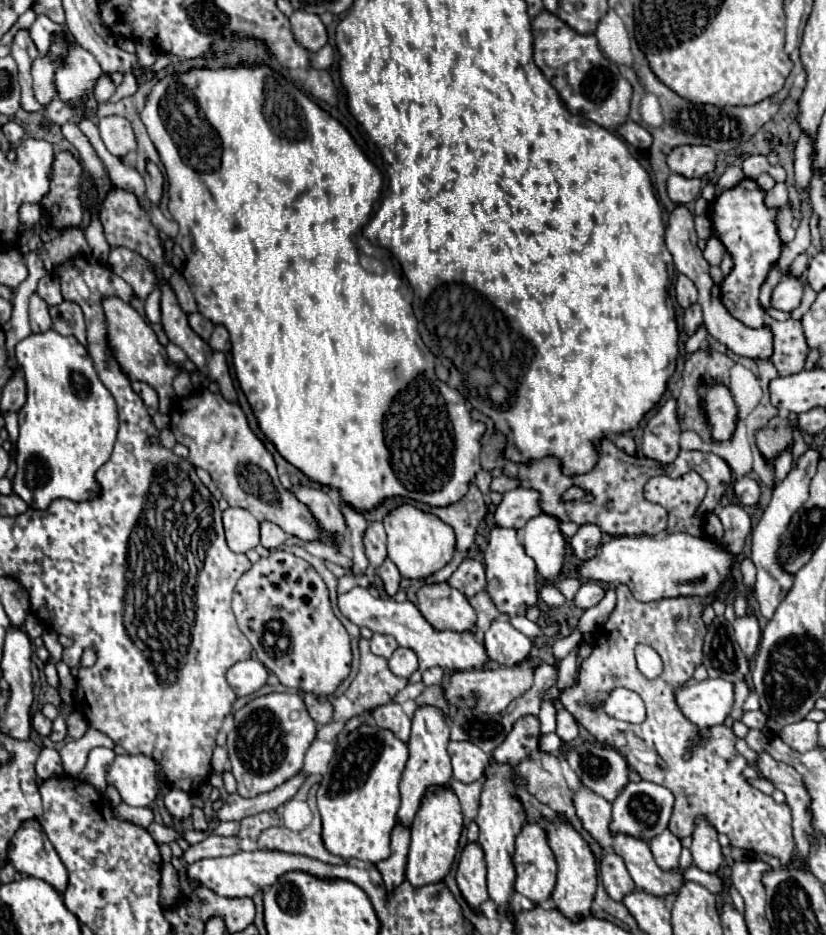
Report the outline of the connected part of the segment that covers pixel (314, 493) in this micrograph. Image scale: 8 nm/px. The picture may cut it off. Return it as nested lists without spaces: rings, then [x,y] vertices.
[[[297,485],[295,495],[299,501],[303,501],[311,509],[311,513],[315,515],[323,531],[329,531],[337,539],[341,539],[341,533],[345,531],[345,519],[331,495],[327,495],[323,489],[305,487],[305,485]]]

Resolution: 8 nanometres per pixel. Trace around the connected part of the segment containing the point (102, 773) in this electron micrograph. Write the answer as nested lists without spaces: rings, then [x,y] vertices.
[[[95,747],[89,751],[89,759],[85,769],[79,773],[79,779],[85,783],[91,783],[97,791],[105,793],[107,787],[107,767],[111,765],[111,761],[115,759],[113,749],[103,749],[103,747]]]

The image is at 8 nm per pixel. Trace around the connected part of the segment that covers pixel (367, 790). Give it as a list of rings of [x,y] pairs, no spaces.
[[[363,723],[337,743],[329,771],[319,783],[317,805],[323,819],[323,845],[341,859],[379,863],[391,855],[389,837],[397,821],[399,781],[409,759],[407,745],[391,731]]]

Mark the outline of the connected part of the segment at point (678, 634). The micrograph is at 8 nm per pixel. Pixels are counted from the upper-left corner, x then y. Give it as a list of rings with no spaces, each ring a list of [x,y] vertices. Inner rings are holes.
[[[619,585],[615,591],[617,591],[615,611],[611,613],[609,621],[603,625],[603,631],[601,631],[599,639],[595,641],[591,655],[587,659],[583,659],[577,683],[563,691],[563,695],[561,695],[563,707],[567,707],[567,711],[597,741],[617,749],[627,759],[629,767],[641,775],[641,779],[659,783],[675,795],[675,807],[673,807],[673,815],[669,821],[669,831],[675,837],[679,837],[679,839],[689,837],[695,829],[695,819],[705,817],[715,827],[717,833],[725,833],[729,837],[731,847],[739,847],[739,849],[747,849],[747,851],[755,851],[755,853],[767,853],[767,855],[779,857],[783,865],[793,867],[791,861],[795,857],[795,843],[793,843],[793,835],[791,835],[791,809],[787,807],[787,803],[779,805],[773,801],[771,795],[765,795],[759,789],[755,789],[753,785],[749,785],[749,781],[743,775],[743,769],[749,763],[745,761],[743,755],[737,753],[737,749],[735,749],[737,737],[731,727],[719,725],[719,727],[699,729],[699,727],[695,727],[695,723],[691,723],[679,711],[679,705],[675,701],[675,689],[679,689],[683,683],[687,683],[687,679],[693,677],[695,667],[701,665],[701,657],[703,657],[701,649],[703,649],[705,631],[707,631],[705,623],[701,619],[701,613],[707,603],[713,603],[713,597],[705,597],[705,599],[675,597],[675,599],[659,599],[659,601],[651,601],[651,603],[641,603],[631,595],[627,585]],[[639,643],[653,647],[659,653],[659,657],[663,659],[663,673],[657,679],[647,679],[637,669],[635,647]],[[617,687],[625,687],[625,689],[639,693],[639,697],[643,699],[643,703],[647,707],[647,719],[643,723],[639,723],[639,725],[623,723],[617,719],[611,719],[601,709],[591,709],[585,705],[591,701],[605,699],[609,695],[609,691],[617,689]],[[687,751],[691,751],[689,759],[685,759]]]

